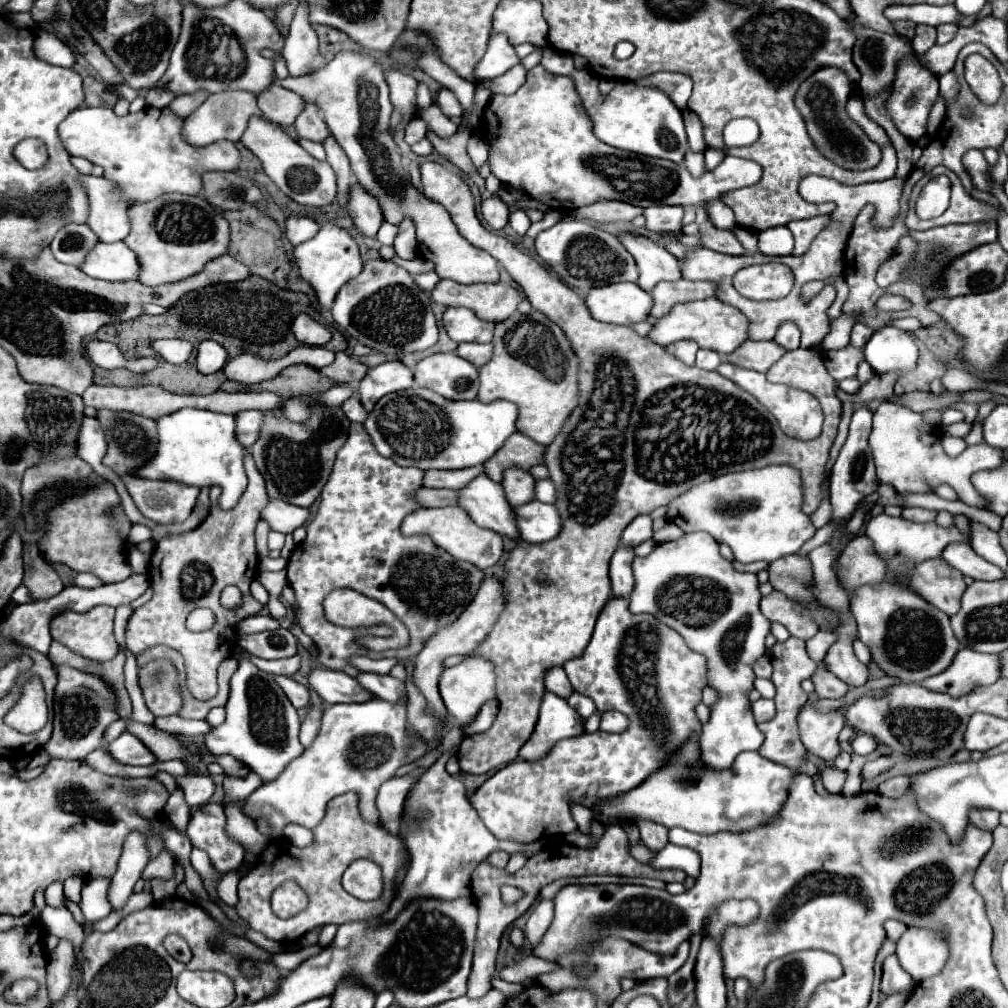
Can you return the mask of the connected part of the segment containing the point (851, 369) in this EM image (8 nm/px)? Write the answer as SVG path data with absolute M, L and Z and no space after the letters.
M849 345L841 351L827 351L823 353L823 357L825 357L825 367L829 375L839 383L847 377L857 375L857 365L863 361L863 351Z

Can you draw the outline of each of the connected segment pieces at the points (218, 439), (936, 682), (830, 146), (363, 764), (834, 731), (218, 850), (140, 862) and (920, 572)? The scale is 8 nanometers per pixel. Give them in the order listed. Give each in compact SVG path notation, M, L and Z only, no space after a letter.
M181 409L167 417L157 419L157 451L153 457L135 471L141 479L179 481L185 485L213 487L219 485L222 494L219 504L222 509L231 509L247 487L247 475L243 469L245 449L235 439L235 417L221 415L203 409Z
M961 649L951 667L939 675L925 679L921 685L931 691L949 693L961 697L979 685L991 685L1001 679L1001 657L991 653L977 653L973 649Z
M823 67L817 69L807 81L805 81L805 97L803 97L803 85L799 87L795 95L795 105L807 125L807 133L813 139L815 147L821 151L821 155L829 157L835 165L841 165L849 171L859 169L871 169L877 167L881 161L881 149L877 143L873 143L863 129L847 115L845 105L851 93L851 81L845 71L837 67Z
M371 697L365 703L329 705L323 711L321 719L323 721L321 721L319 733L317 733L315 741L303 751L303 755L293 759L277 779L263 783L257 791L253 791L245 799L245 813L249 813L249 817L253 817L253 819L267 817L269 823L273 825L273 837L281 837L283 827L287 823L297 823L307 829L313 829L323 819L327 801L341 795L341 793L347 793L347 791L355 791L359 795L359 799L361 799L359 809L361 809L361 815L365 817L365 821L379 823L379 813L375 809L377 789L381 787L383 781L391 779L393 773L401 765L419 759L427 751L425 743L417 743L415 747L405 751L405 745L407 745L407 703L405 701L387 703L387 701L381 701L379 697Z
M809 703L797 717L799 735L804 747L812 754L823 759L827 767L833 767L833 759L840 753L839 731L845 719L839 711L817 713Z
M205 803L193 809L187 835L193 847L207 851L211 864L217 871L231 871L244 860L245 849L233 841L225 831L227 819L219 803Z
M133 831L129 833L123 855L119 859L117 871L111 879L111 889L109 889L109 901L113 909L119 909L127 903L129 895L133 893L133 885L141 879L141 873L145 865L149 863L149 833Z
M929 559L919 563L907 577L909 585L931 605L945 611L949 617L959 613L961 593L967 585L963 573L953 569L943 559Z

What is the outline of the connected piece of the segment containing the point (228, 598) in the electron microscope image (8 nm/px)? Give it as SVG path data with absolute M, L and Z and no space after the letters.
M225 587L221 593L221 603L225 607L237 607L241 603L241 591L237 587Z

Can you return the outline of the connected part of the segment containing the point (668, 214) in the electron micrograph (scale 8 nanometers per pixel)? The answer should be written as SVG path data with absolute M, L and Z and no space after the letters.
M651 205L645 209L647 229L649 231L663 231L663 233L681 233L683 229L683 207L671 205Z

